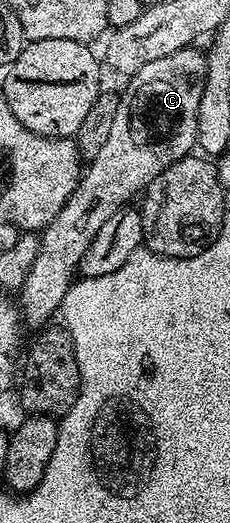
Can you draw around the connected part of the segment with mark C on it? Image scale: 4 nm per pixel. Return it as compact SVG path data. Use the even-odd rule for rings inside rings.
M190 45L175 53L167 53L167 57L159 57L159 61L147 61L143 69L128 76L129 84L126 85L125 92L120 92L118 112L115 113L107 141L99 153L88 160L77 188L71 193L63 209L59 209L57 216L40 232L39 254L35 257L35 265L31 265L31 271L27 273L19 292L19 310L28 326L30 323L31 326L40 328L50 322L48 319L52 315L54 318L60 312L67 289L78 278L83 253L87 253L91 241L95 241L95 233L103 229L103 224L111 218L111 213L126 206L132 200L129 199L132 195L140 196L151 180L163 173L163 169L167 169L197 147L199 97L205 84L205 57L197 49Z

